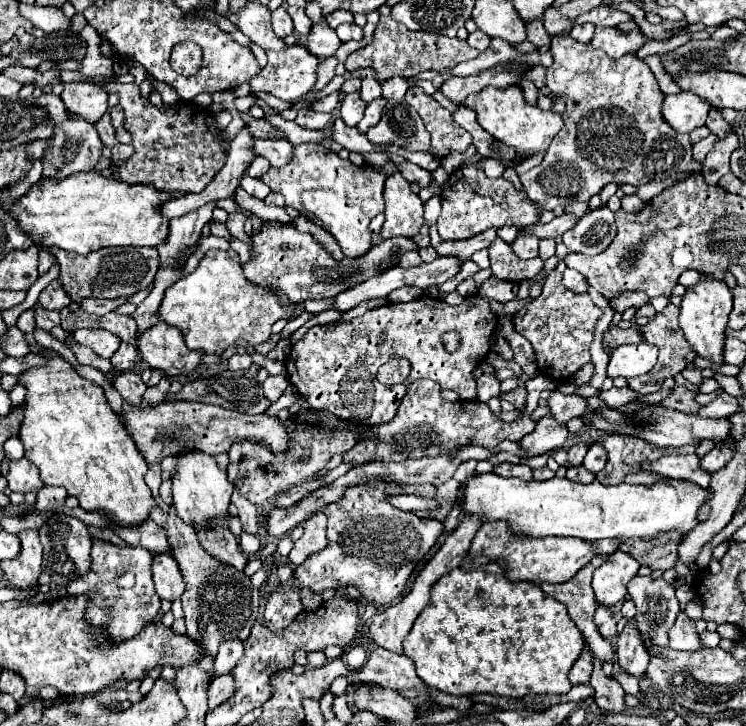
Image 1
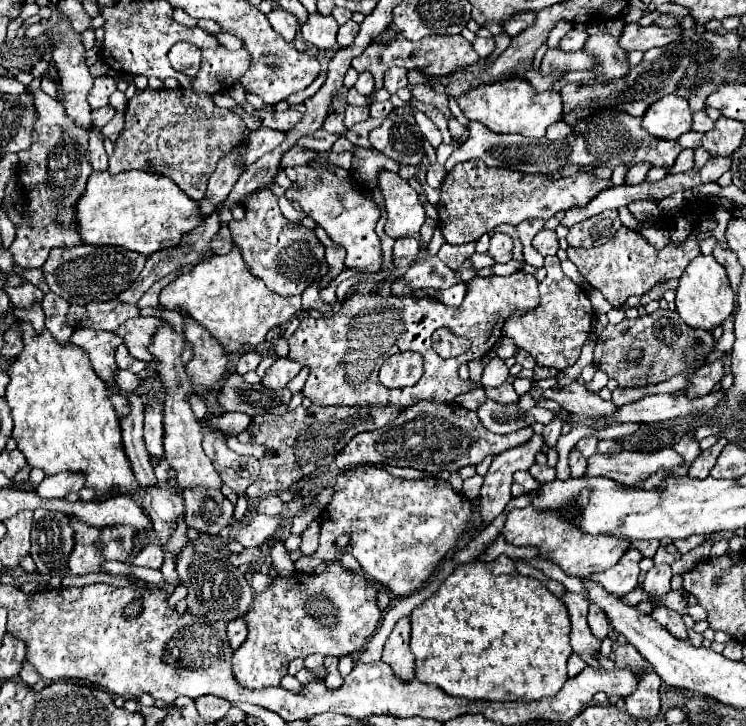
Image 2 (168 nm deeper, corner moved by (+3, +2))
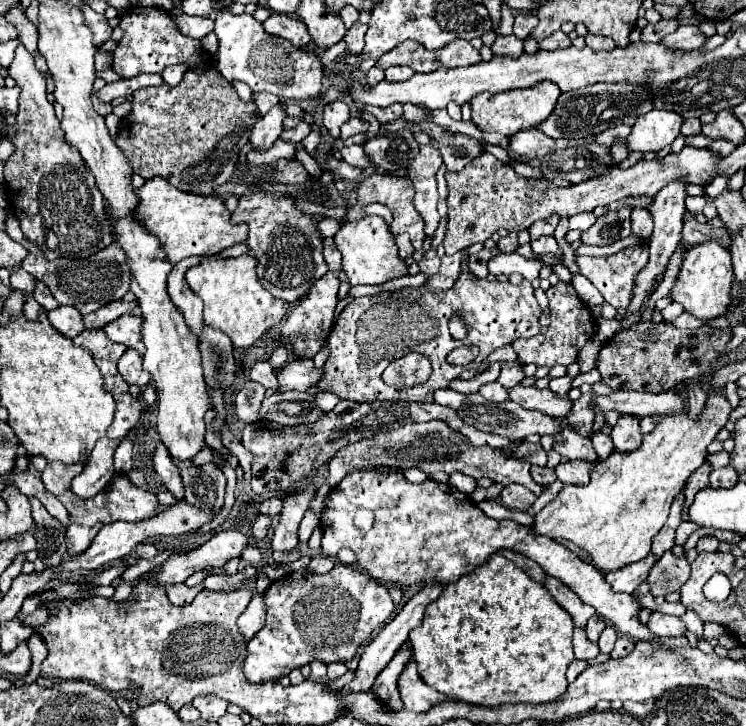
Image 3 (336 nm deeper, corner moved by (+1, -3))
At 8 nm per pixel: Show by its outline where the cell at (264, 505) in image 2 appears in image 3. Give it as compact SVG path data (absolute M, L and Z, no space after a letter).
M257 514L257 518L255 518L255 524L253 524L253 538L259 542L259 540L263 540L265 536L267 536L267 532L269 532L269 528L271 528L271 516L269 514Z

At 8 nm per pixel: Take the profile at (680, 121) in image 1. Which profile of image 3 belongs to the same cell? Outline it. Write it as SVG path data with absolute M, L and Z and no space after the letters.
M651 110L639 116L629 138L629 150L637 152L659 152L669 146L681 134L683 118L671 110Z

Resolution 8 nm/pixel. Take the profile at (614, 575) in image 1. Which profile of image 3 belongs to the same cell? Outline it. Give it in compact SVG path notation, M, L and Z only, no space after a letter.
M647 554L641 562L633 562L631 566L623 566L623 570L615 570L615 572L605 574L605 580L611 584L613 590L633 594L633 590L647 578L653 564L655 564L655 556Z

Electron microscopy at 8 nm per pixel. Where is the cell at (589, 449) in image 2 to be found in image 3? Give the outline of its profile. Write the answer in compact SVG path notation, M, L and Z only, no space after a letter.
M593 434L591 442L593 442L593 448L595 448L599 460L609 458L609 454L613 452L613 442L611 442L609 434Z

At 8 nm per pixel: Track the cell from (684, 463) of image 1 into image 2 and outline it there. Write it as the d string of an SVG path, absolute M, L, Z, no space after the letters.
M671 447L659 451L619 451L595 453L587 459L585 477L607 477L621 485L637 485L657 469L671 471L681 465L683 457Z

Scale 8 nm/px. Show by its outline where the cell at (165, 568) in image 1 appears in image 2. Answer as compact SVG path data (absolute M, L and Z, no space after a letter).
M155 543L147 545L147 547L145 547L137 557L133 557L133 561L131 561L131 565L135 565L135 567L151 567L151 569L159 569L161 563L163 563L163 551L161 551L161 547L155 545Z

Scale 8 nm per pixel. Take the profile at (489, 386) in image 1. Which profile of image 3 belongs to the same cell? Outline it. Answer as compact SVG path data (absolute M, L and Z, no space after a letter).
M503 362L501 366L501 374L497 378L505 388L513 388L523 380L523 372L521 372L521 362Z

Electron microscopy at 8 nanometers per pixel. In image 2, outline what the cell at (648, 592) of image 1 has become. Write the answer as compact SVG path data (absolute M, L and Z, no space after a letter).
M667 563L653 565L653 567L647 571L647 575L645 575L643 589L645 589L649 595L661 597L661 595L665 595L665 593L671 591L671 587L669 587L671 577L673 577L671 565L667 565Z

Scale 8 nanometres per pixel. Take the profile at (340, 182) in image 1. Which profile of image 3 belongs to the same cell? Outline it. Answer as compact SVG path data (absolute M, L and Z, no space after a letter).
M363 216L361 220L355 222L343 222L333 240L337 250L343 254L343 270L351 286L383 284L391 278L407 274L407 266L397 254L393 234L389 232L389 226L381 216Z

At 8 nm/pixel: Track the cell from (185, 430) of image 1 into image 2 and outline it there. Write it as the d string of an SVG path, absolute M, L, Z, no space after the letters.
M225 413L223 417L215 417L211 423L219 425L219 429L223 429L225 435L239 435L243 429L247 429L249 421L251 421L251 417L247 417L247 415Z

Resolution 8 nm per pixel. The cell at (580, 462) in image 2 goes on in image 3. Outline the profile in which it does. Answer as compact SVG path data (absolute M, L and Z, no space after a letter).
M563 428L561 434L555 436L553 450L559 452L567 460L587 460L587 462L597 460L597 454L591 446L591 440L581 438L581 434L575 434L569 428Z

